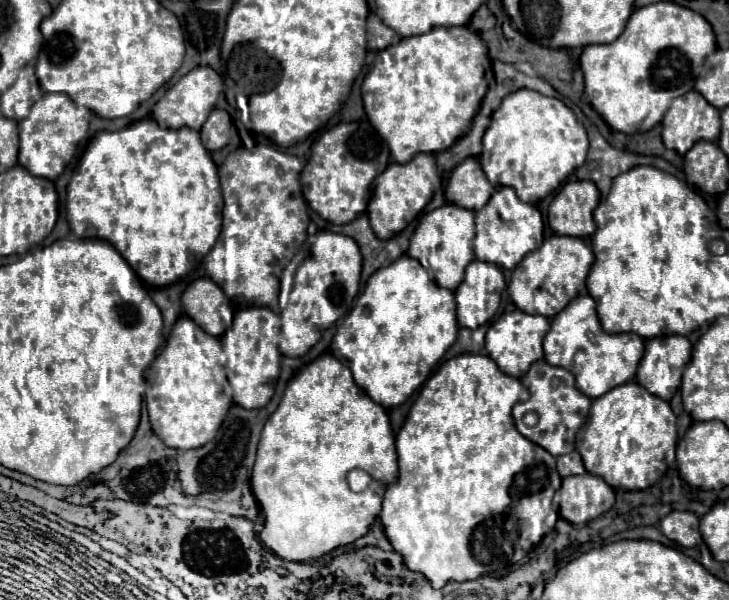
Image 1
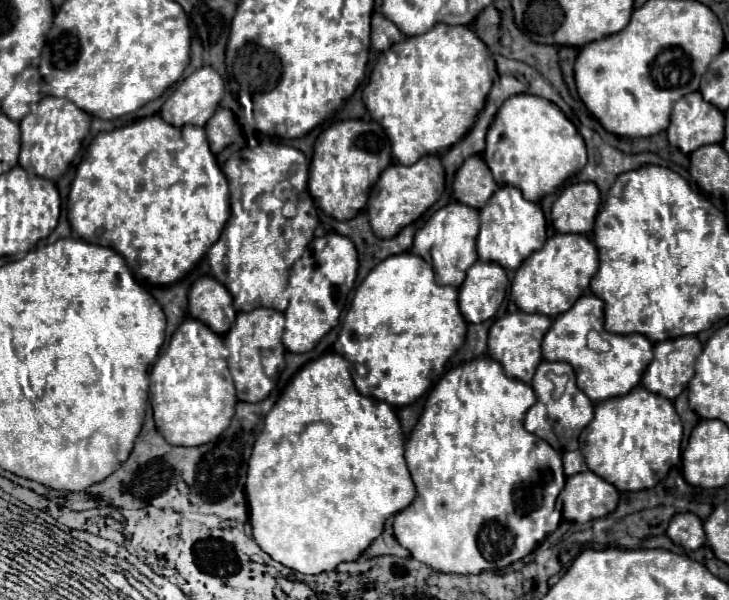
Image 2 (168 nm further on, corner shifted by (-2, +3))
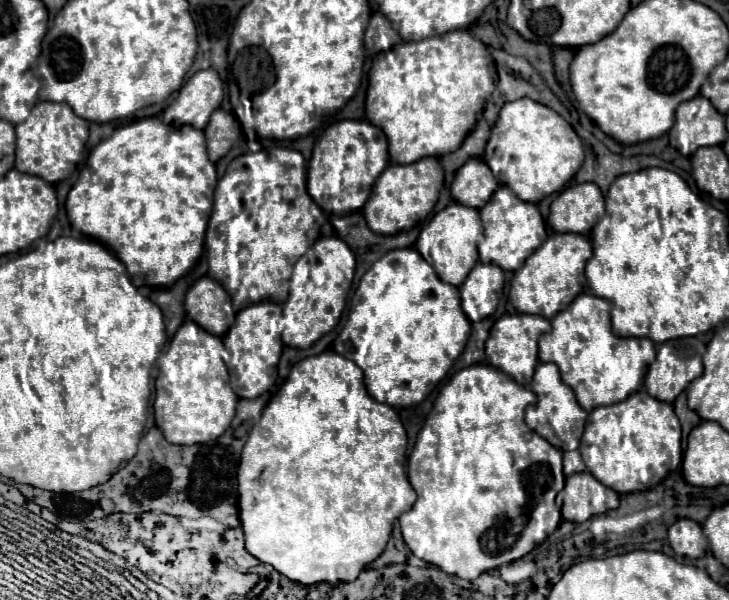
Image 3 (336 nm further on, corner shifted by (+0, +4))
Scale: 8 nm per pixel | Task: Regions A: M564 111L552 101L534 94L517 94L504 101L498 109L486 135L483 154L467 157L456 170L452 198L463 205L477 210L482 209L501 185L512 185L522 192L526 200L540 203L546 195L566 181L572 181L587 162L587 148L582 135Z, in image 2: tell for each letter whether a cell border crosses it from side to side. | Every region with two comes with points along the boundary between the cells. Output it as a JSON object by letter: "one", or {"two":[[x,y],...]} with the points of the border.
{"A":{"two":[[482,155],[483,161],[498,186]]}}

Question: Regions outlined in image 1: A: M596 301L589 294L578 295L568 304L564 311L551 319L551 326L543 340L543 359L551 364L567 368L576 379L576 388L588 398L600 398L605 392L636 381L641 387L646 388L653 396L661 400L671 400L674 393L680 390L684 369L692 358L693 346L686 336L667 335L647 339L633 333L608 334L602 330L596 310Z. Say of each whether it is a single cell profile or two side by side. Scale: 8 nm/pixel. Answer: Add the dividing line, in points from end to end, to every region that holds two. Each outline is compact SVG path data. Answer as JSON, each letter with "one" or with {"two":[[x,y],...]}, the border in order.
{"A":{"two":[[646,340],[644,342],[644,351],[639,359],[634,375],[635,380]]}}

